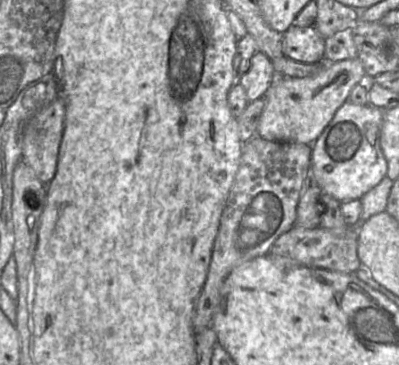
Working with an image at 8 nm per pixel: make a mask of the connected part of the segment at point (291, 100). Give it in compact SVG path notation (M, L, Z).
M358 57L325 63L317 74L309 77L277 77L262 97L265 106L257 135L269 141L312 145L331 122L336 111L348 101L352 88L366 81L366 72Z

